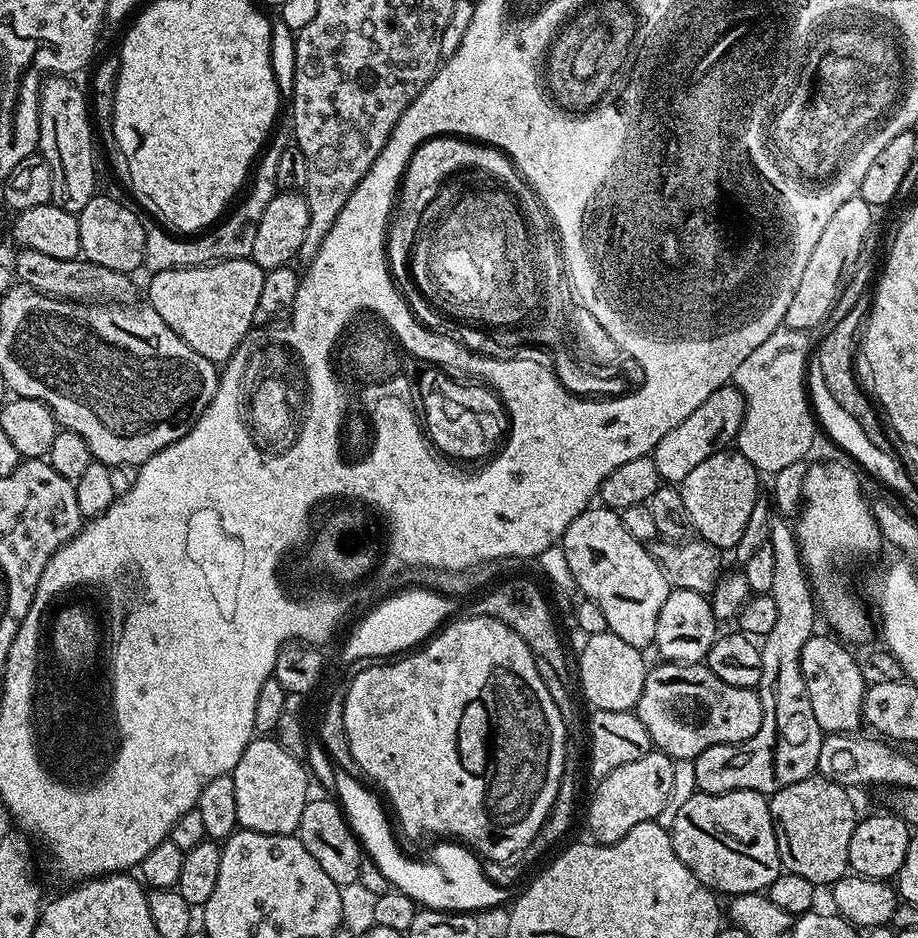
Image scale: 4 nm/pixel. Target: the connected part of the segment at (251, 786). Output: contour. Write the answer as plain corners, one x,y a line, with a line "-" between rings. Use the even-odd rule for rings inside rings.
254,738
242,750
238,766
230,773
238,802
241,829
262,834
293,835
302,822
302,810
308,805
310,772
301,757
288,752
276,738

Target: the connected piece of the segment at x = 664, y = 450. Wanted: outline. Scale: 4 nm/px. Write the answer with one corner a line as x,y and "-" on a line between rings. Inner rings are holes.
725,386
714,390
714,394
710,394
710,398
706,398
706,402
702,402
702,406
686,418
686,422
678,422
678,426
664,435
662,442
658,442
656,449
650,453
661,481
679,486
686,474
698,466
698,462
706,462
710,454
725,447
724,440
735,441
743,424
744,406
745,398
739,389

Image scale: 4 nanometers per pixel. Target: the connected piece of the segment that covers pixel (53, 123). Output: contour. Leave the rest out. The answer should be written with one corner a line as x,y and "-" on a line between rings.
52,74
40,85
40,146
39,155
50,162
50,170
54,174
54,190
52,203
62,210
79,214
90,202
90,198
97,195
96,188
96,156
92,153
92,136
94,140
94,124
90,119
90,100
75,84
75,79
64,74

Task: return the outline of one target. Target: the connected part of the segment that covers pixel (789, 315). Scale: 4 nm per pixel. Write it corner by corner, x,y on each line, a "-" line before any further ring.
855,196
838,210
834,210
830,223
822,229
818,243
810,254
810,259
802,270
802,279
798,281
798,290
794,290
794,299
786,309
783,327
807,333
809,328
818,325
826,318
837,302
841,289
846,283
850,269
861,259
860,251
868,240
868,231
872,228
873,205
867,204
862,197

